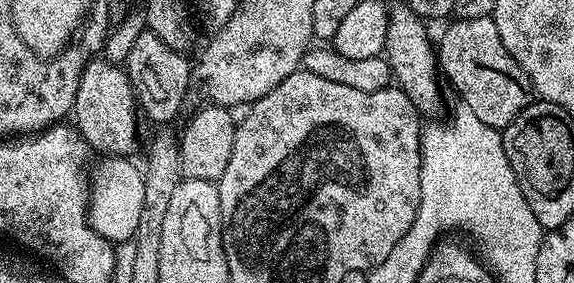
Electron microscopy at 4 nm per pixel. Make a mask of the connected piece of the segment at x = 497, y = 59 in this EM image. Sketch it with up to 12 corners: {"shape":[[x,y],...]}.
{"shape":[[493,16],[454,19],[436,41],[441,76],[501,131],[532,83]]}

